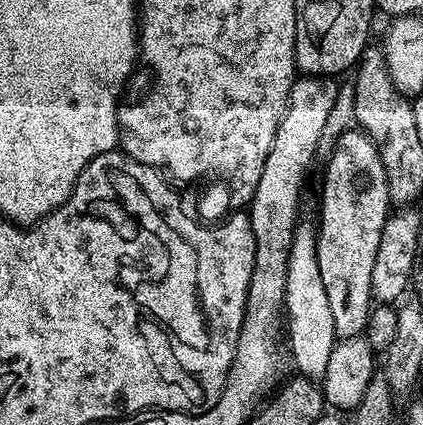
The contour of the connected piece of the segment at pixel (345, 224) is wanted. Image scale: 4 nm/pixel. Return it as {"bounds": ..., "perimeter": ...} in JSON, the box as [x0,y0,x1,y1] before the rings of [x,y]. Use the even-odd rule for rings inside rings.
{"bounds":[316,129,392,340],"perimeter":[[[361,129],[346,131],[334,143],[334,152],[326,163],[326,172],[322,175],[322,216],[316,219],[318,229],[318,260],[320,261],[320,277],[324,280],[324,289],[328,289],[328,305],[332,308],[334,334],[339,340],[350,339],[354,335],[363,334],[366,322],[372,310],[372,267],[376,265],[376,249],[380,249],[380,233],[384,233],[384,221],[392,214],[392,204],[388,197],[388,177],[384,173],[384,161],[380,161],[380,153],[376,145]]]}

